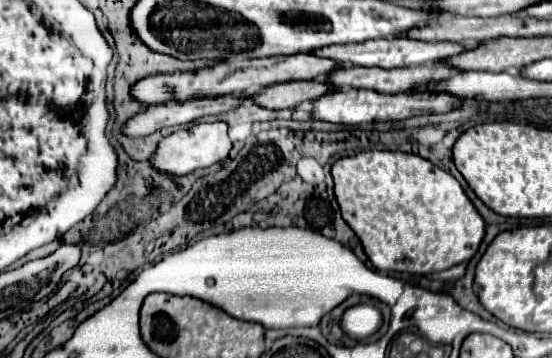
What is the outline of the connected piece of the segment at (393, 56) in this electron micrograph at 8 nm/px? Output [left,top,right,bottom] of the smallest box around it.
[317,38,467,68]

